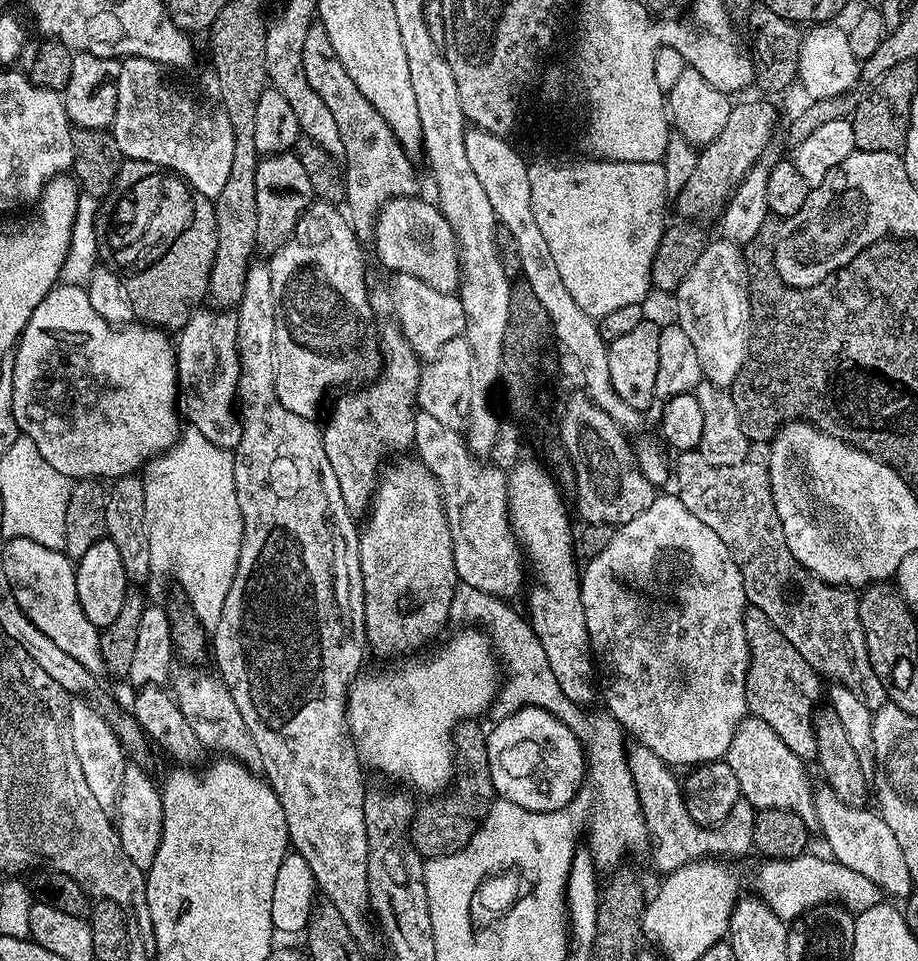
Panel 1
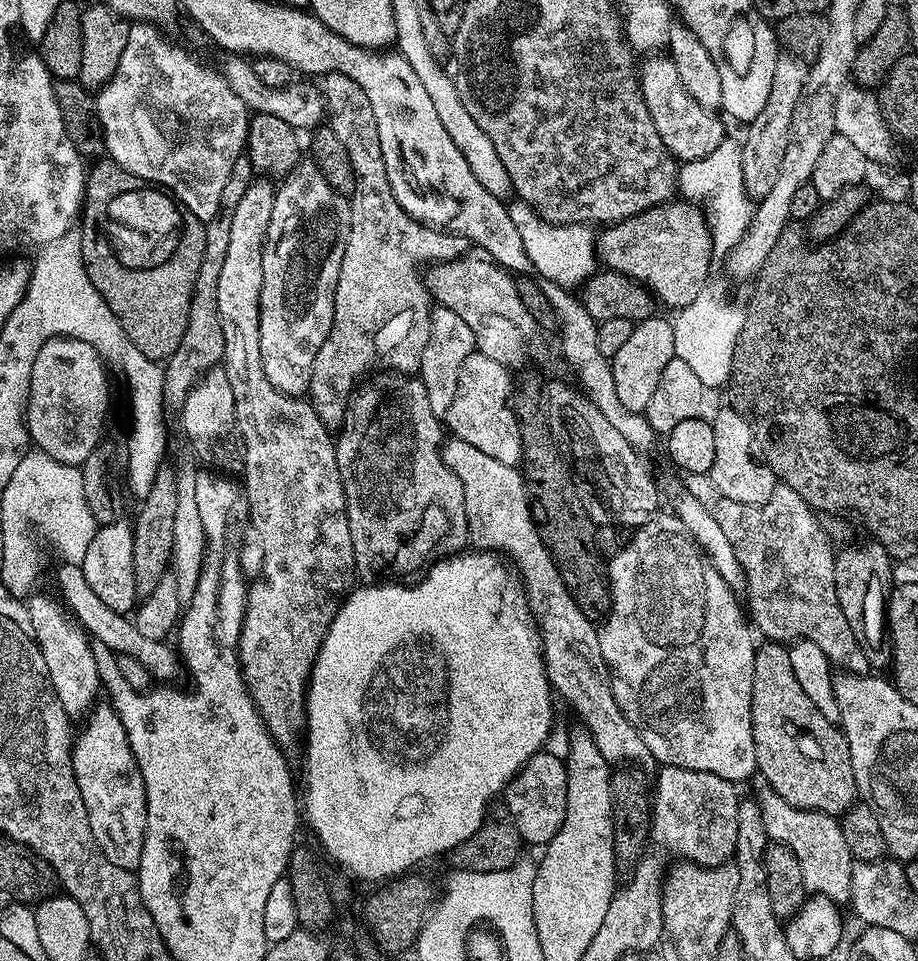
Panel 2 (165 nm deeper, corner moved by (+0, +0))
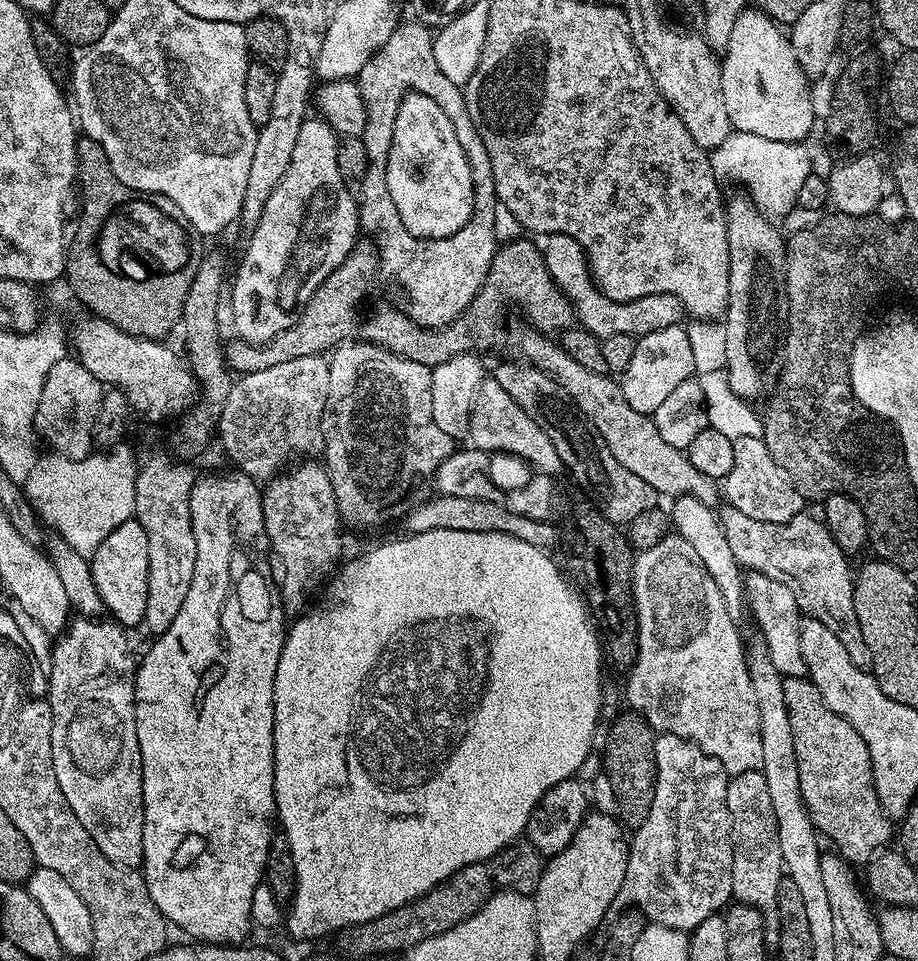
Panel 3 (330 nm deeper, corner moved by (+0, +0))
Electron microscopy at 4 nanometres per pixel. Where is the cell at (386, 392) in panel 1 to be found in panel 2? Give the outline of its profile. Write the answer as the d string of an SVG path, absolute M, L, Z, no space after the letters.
M328 72L322 78L326 124L338 134L346 154L350 154L350 166L354 166L356 188L350 197L352 221L346 238L346 250L342 254L342 266L338 270L338 286L334 294L334 318L330 334L322 342L312 359L308 374L307 399L318 414L318 418L330 430L339 429L344 422L344 411L348 408L353 392L362 378L377 370L391 370L412 374L419 369L420 355L428 341L432 321L433 301L420 264L447 262L457 259L468 251L470 244L455 234L434 234L433 229L416 223L405 214L394 198L386 178L386 164L382 162L382 146L378 142L376 115L370 106L370 98L346 74Z

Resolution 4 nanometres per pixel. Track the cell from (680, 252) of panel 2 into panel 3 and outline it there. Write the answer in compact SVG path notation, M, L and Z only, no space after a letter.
M551 234L545 240L548 241L542 244L542 251L546 270L550 270L550 278L554 278L554 282L568 297L579 327L585 328L591 336L603 338L610 334L630 334L639 338L654 334L654 330L666 330L666 326L680 324L685 319L683 306L678 302L678 298L670 294L654 294L632 300L629 304L616 304L603 296L596 287L596 281L588 267L587 255L578 241L566 234Z

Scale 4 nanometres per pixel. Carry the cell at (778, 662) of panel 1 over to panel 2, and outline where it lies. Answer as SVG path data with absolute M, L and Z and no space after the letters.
M764 642L756 649L752 687L752 733L757 773L761 777L764 775L763 783L773 788L782 798L786 798L786 802L790 802L795 808L825 812L834 817L839 817L857 803L858 789L843 731L833 721L825 718L818 706L810 702L810 698L806 698L806 690L802 690L802 686L798 686L798 678L794 678L794 666L790 666L788 649L780 642Z

